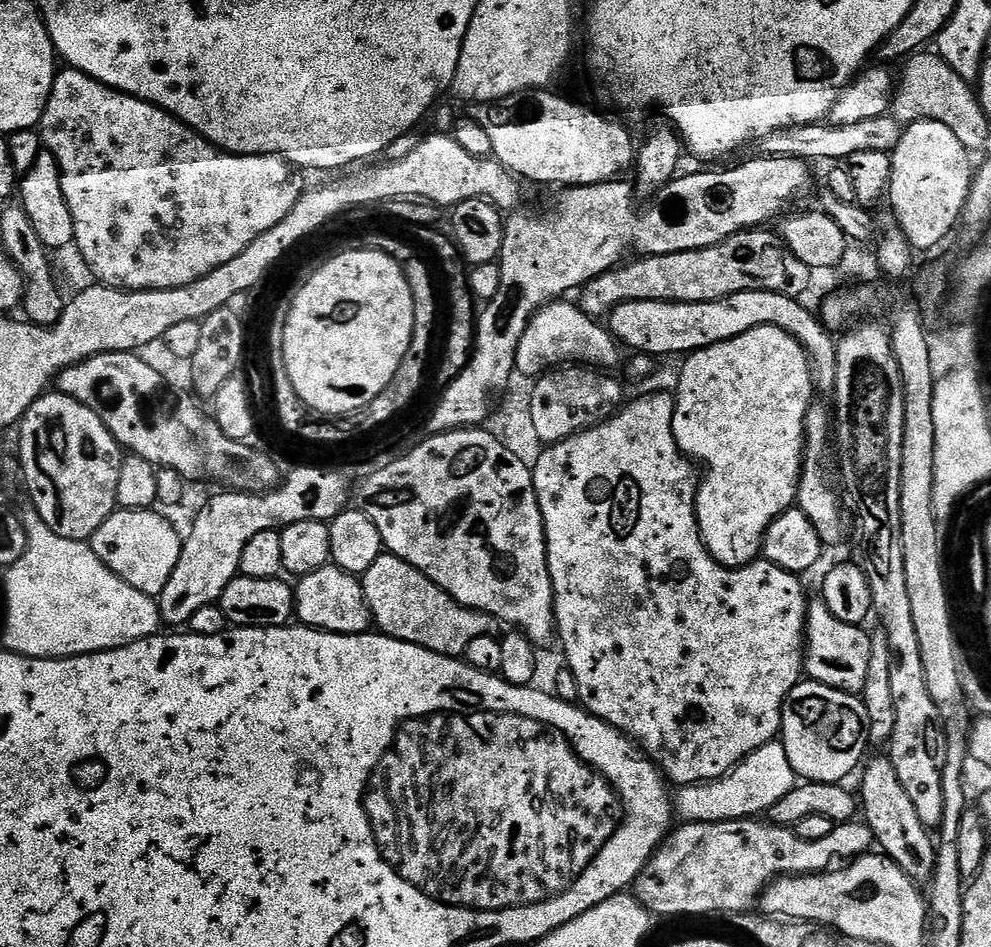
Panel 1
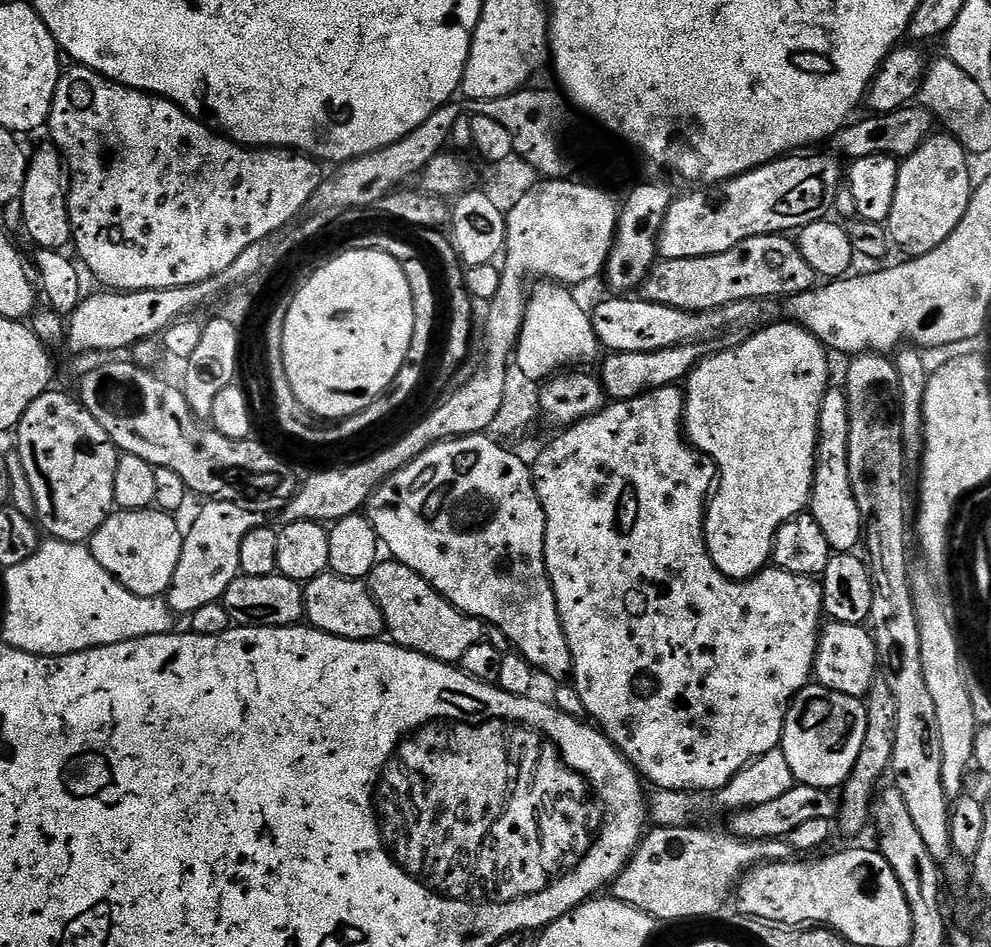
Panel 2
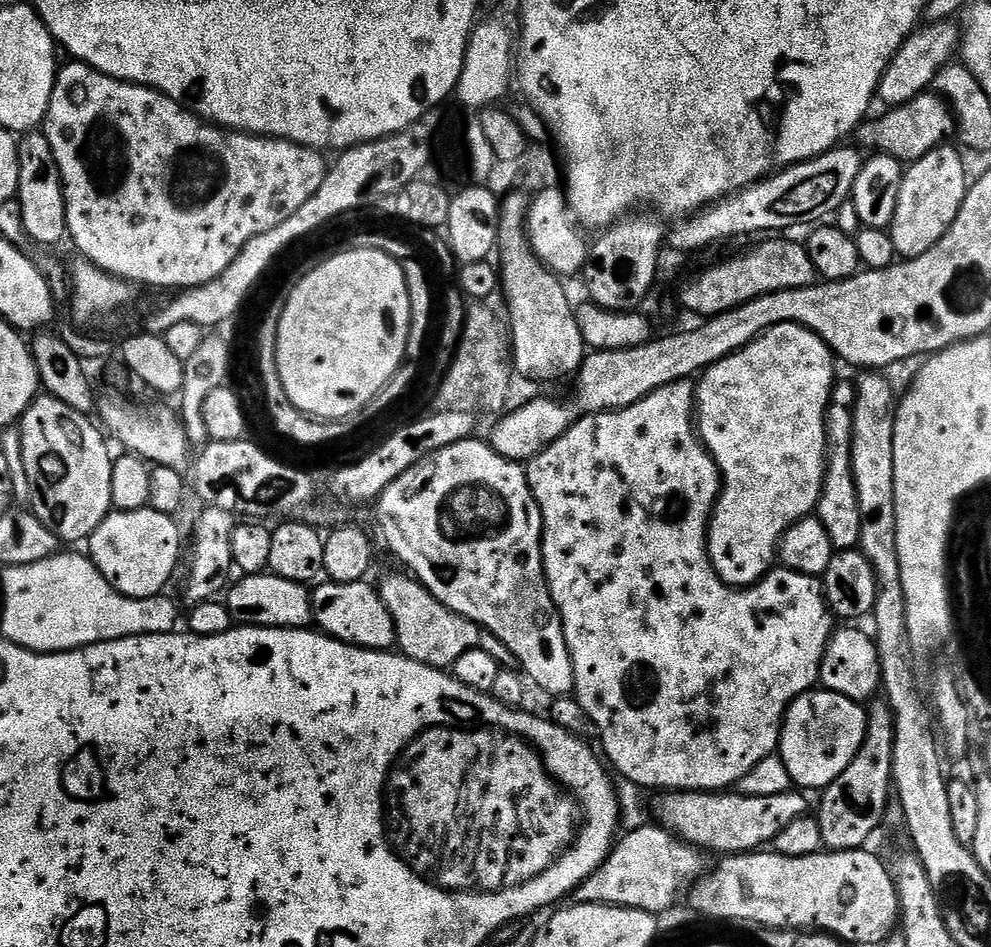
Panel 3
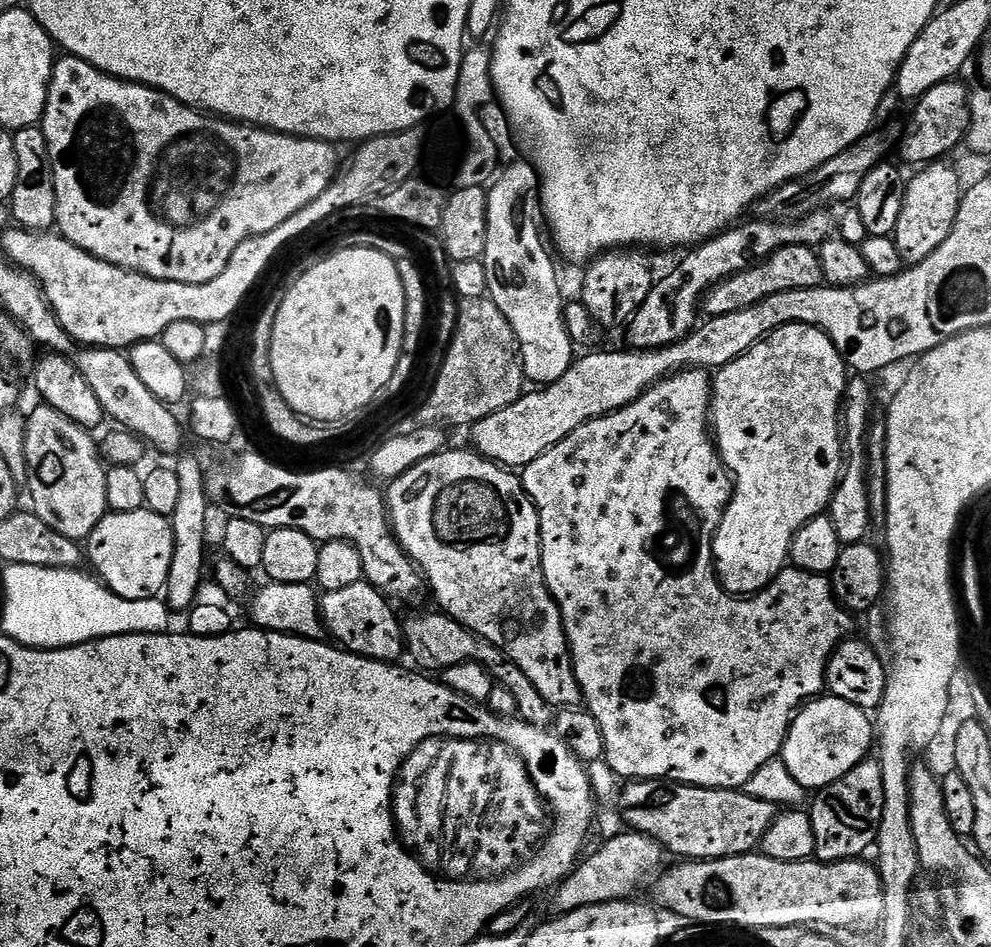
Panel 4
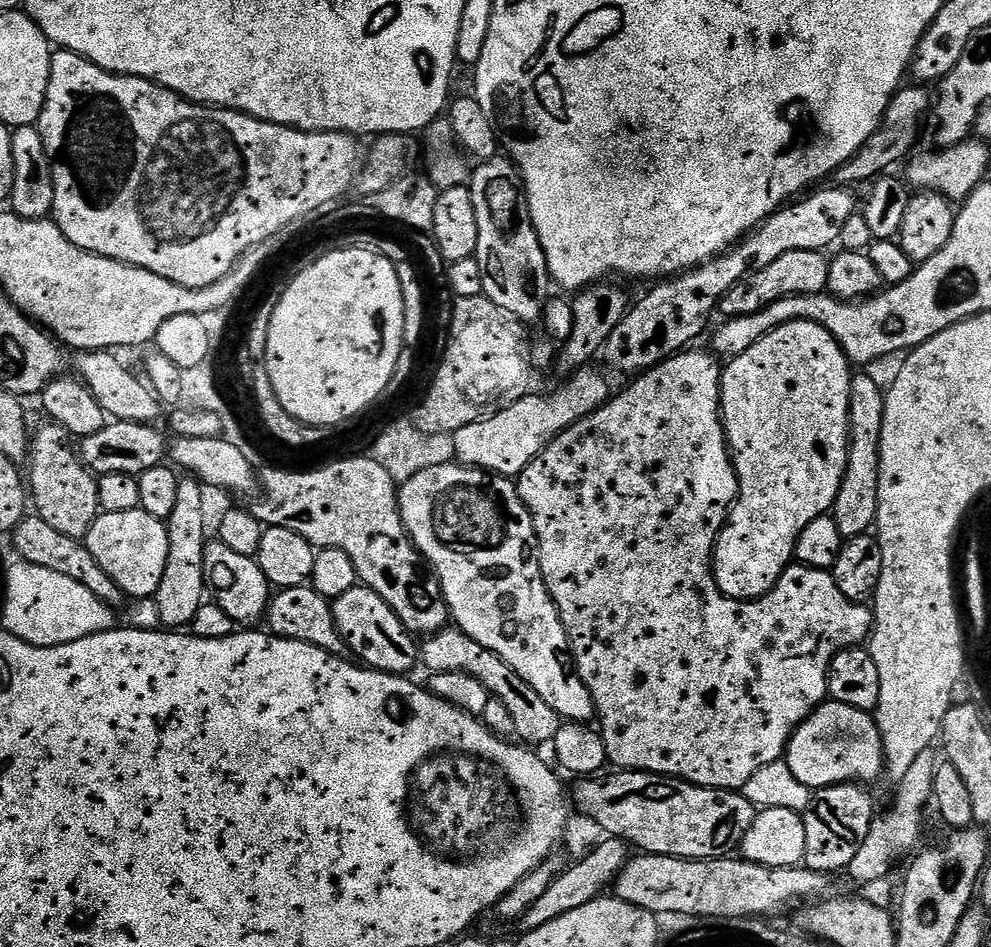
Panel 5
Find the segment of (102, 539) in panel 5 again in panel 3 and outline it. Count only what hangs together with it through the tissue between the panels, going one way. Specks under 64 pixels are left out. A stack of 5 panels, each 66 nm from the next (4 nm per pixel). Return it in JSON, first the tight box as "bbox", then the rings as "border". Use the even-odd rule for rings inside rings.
{"bbox":[86,506,180,600],"border":[[[150,506],[129,512],[109,512],[94,534],[86,541],[86,555],[123,596],[131,600],[145,600],[161,595],[176,572],[180,560],[180,528],[173,517]]]}

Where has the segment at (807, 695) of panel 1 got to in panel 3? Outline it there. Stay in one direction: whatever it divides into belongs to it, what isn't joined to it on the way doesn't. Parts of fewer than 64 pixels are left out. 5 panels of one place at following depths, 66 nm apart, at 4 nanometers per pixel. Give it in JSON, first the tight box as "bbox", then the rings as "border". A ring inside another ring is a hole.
{"bbox":[778,690,868,790],"border":[[[827,690],[803,692],[784,715],[778,749],[793,785],[800,790],[823,790],[833,784],[858,754],[867,725],[868,713],[857,701]]]}

